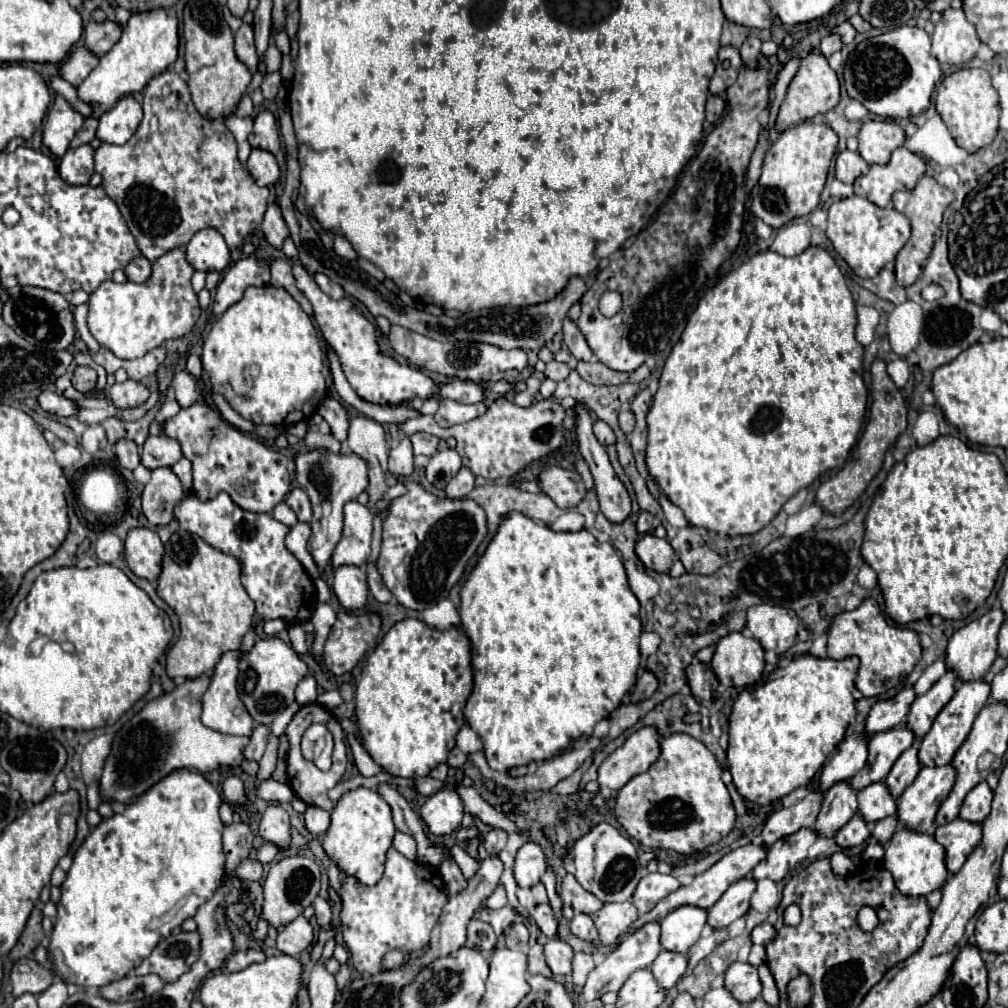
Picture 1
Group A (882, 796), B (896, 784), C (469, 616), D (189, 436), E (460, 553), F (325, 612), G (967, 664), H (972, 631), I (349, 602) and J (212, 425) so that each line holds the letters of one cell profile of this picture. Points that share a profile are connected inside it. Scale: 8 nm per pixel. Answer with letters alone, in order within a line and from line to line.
A
B
C
D J
E
F
G H
I

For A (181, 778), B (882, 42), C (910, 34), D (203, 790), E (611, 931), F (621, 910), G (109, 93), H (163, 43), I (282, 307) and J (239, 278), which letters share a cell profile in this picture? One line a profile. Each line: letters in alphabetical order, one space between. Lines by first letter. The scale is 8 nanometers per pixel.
A D
B C
E F
G H
I
J

